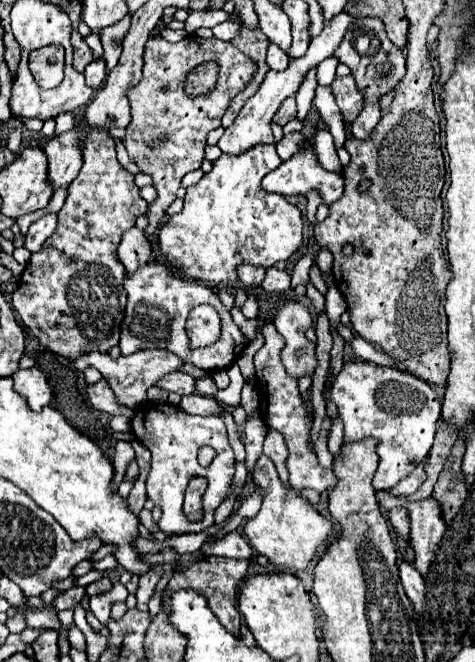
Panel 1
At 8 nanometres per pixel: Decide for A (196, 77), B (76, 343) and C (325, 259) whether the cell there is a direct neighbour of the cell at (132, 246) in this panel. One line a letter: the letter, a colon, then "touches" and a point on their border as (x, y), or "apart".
A: apart
B: touches (117, 248)
C: apart

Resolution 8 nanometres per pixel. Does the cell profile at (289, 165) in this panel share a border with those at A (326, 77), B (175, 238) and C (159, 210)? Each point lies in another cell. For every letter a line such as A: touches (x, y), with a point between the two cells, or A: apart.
A: apart
B: touches (266, 189)
C: apart

